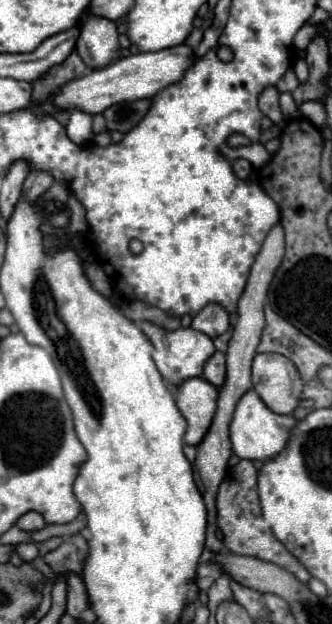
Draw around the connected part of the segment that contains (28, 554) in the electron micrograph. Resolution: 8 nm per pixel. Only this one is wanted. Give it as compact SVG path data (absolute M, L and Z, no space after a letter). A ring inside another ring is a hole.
M20 543L16 545L16 553L24 559L24 561L32 561L38 557L38 549L34 543Z

